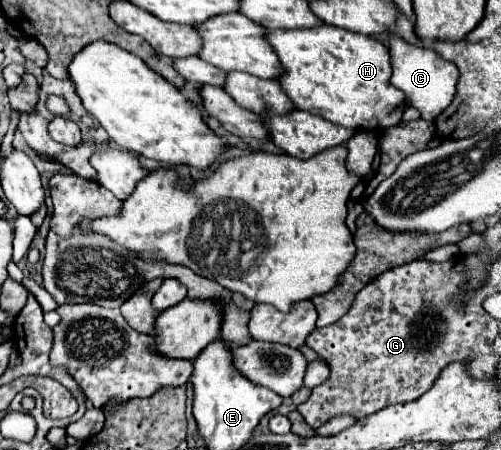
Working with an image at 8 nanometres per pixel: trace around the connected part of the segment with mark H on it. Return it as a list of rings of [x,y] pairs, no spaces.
[[[319,24],[315,28],[295,28],[295,30],[265,30],[265,40],[279,56],[279,64],[283,68],[277,82],[287,90],[295,108],[321,116],[329,122],[351,130],[383,130],[401,122],[403,110],[409,106],[403,92],[393,88],[391,78],[391,64],[389,64],[389,48],[379,40],[363,34],[355,34],[331,24]]]

